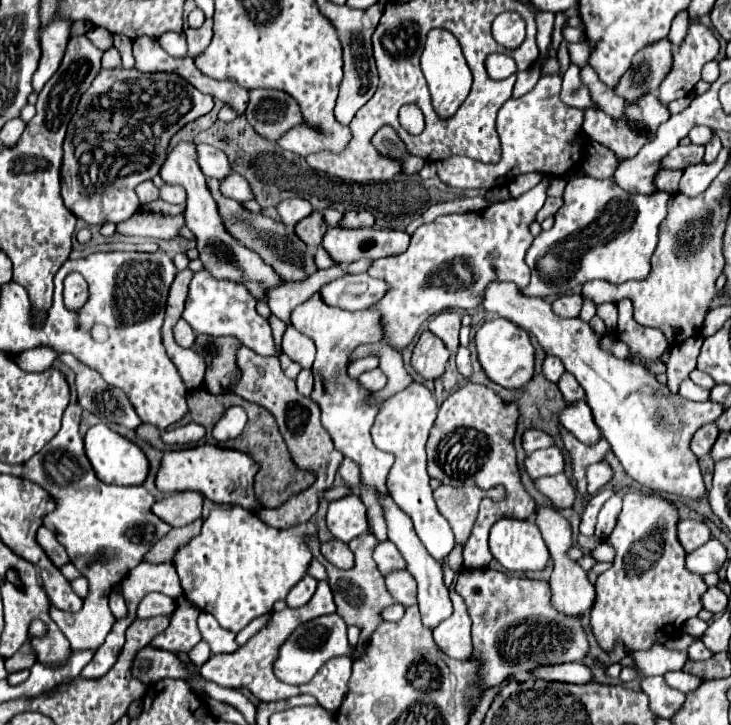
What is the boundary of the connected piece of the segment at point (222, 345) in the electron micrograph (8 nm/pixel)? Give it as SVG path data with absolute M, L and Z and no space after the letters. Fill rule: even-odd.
M198 334L194 342L194 350L200 356L206 356L208 372L204 376L204 382L208 386L208 392L222 394L232 382L240 378L240 368L236 364L236 350L240 348L240 340L234 336L214 338L206 334Z

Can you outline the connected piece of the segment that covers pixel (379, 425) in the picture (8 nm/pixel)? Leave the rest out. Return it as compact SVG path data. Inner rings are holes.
M414 382L405 390L390 396L382 404L382 410L372 426L372 440L380 450L392 452L396 456L396 462L388 476L390 496L412 518L416 534L426 546L426 550L430 552L430 556L444 564L444 582L446 586L450 586L456 572L450 568L450 564L446 564L446 556L452 552L456 542L448 520L436 508L436 502L432 498L432 488L430 488L430 476L426 472L426 440L430 428L434 426L436 412L438 412L438 404L432 392L424 384Z

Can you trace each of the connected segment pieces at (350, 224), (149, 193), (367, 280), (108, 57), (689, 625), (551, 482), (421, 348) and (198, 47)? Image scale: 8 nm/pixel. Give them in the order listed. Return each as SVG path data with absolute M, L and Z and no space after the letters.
M346 212L342 228L368 228L374 226L374 216L370 212Z
M152 180L142 182L142 184L136 188L136 194L138 194L138 198L140 198L142 204L148 204L148 202L152 202L152 200L158 200L158 192L160 192L160 190L154 186Z
M368 274L344 276L320 288L320 296L326 304L338 306L344 310L366 310L378 304L388 290L384 280L376 280Z
M108 48L103 53L101 66L102 68L118 68L120 66L120 54L116 48Z
M692 618L692 620L688 620L688 622L684 622L684 632L686 634L692 634L692 636L702 636L704 632L706 632L706 628L708 628L708 622L704 622L704 620L700 620L700 618Z
M564 474L544 476L536 480L536 488L556 506L556 508L570 508L576 498L576 488Z
M424 330L412 354L414 370L428 380L436 380L444 374L444 366L448 358L450 354L444 342L438 336L434 336L430 330Z
M206 18L206 22L198 28L198 30L184 30L186 32L186 38L188 38L188 48L190 48L190 56L194 58L196 54L200 54L208 42L212 40L212 18Z

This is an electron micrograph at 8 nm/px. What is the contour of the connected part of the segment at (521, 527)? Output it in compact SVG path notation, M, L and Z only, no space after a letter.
M502 518L490 530L490 552L510 572L544 570L550 552L534 522Z

